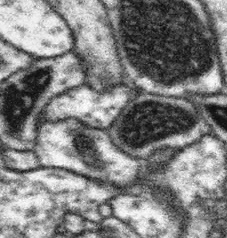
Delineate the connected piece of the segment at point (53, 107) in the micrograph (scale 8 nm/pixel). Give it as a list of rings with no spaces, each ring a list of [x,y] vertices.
[[[80,85],[80,87],[74,87],[74,89],[68,89],[63,95],[60,95],[49,101],[49,104],[38,114],[37,123],[40,123],[42,118],[48,118],[48,120],[58,120],[60,118],[74,117],[78,118],[82,122],[86,122],[94,129],[108,130],[114,122],[116,117],[120,115],[120,112],[131,99],[134,99],[139,90],[130,89],[126,85],[113,88],[112,92],[97,93],[93,89],[89,88],[89,85]]]

